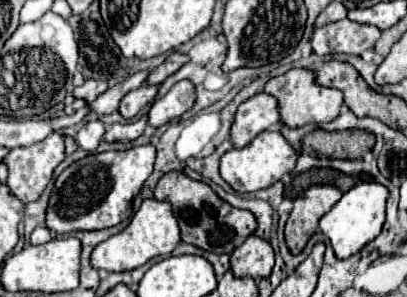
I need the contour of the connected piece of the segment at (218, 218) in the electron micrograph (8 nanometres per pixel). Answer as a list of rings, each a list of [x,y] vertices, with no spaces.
[[[167,172],[155,186],[155,198],[167,200],[173,206],[173,214],[181,228],[181,240],[215,254],[231,254],[237,244],[251,236],[257,228],[257,220],[249,210],[233,208],[225,204],[205,182],[191,180],[183,172]]]

